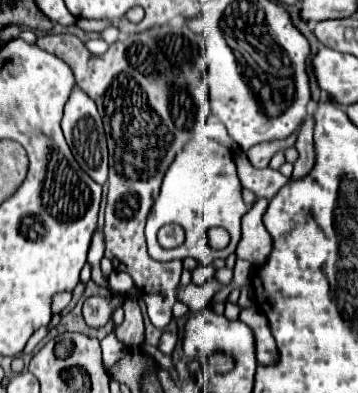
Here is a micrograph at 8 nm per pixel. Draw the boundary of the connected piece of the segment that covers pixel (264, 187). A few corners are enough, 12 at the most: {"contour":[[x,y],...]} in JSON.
{"contour":[[235,152],[243,188],[271,200],[285,182],[279,170],[253,168]]}

